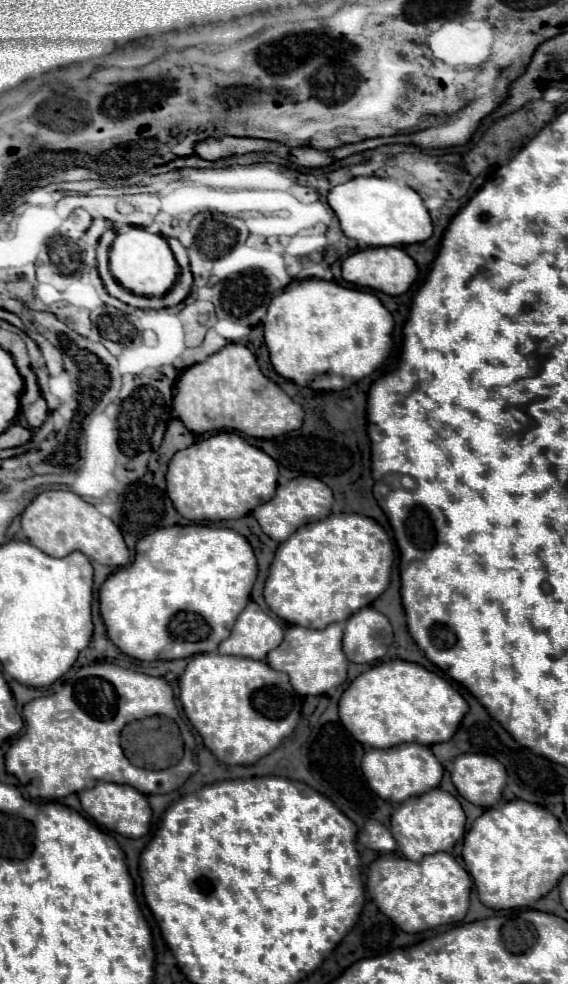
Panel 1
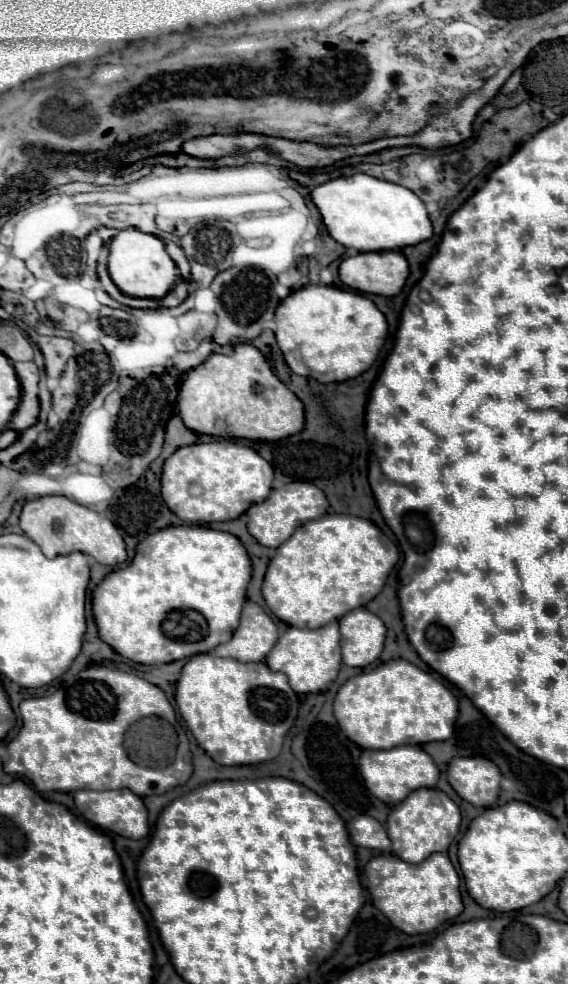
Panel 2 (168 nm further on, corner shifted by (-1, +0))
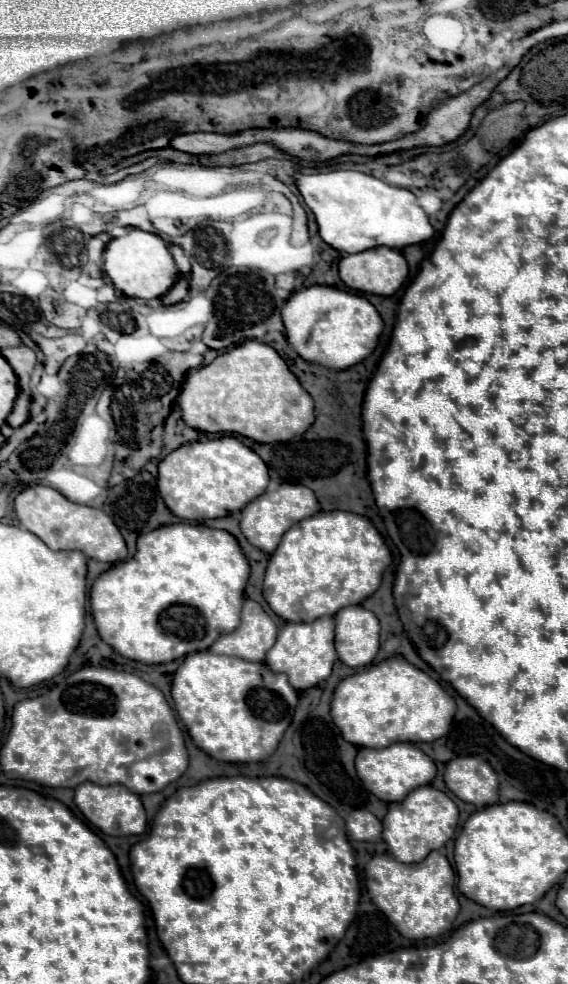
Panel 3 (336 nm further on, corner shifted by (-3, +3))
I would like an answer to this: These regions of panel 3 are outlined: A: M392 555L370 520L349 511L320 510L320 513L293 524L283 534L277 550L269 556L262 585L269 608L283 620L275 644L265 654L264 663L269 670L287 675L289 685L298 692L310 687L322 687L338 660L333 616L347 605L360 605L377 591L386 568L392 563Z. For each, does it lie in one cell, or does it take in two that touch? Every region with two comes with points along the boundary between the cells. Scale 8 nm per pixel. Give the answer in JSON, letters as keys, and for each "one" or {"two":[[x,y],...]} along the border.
{"A":{"two":[[332,616],[324,615],[308,622],[283,622]]}}

